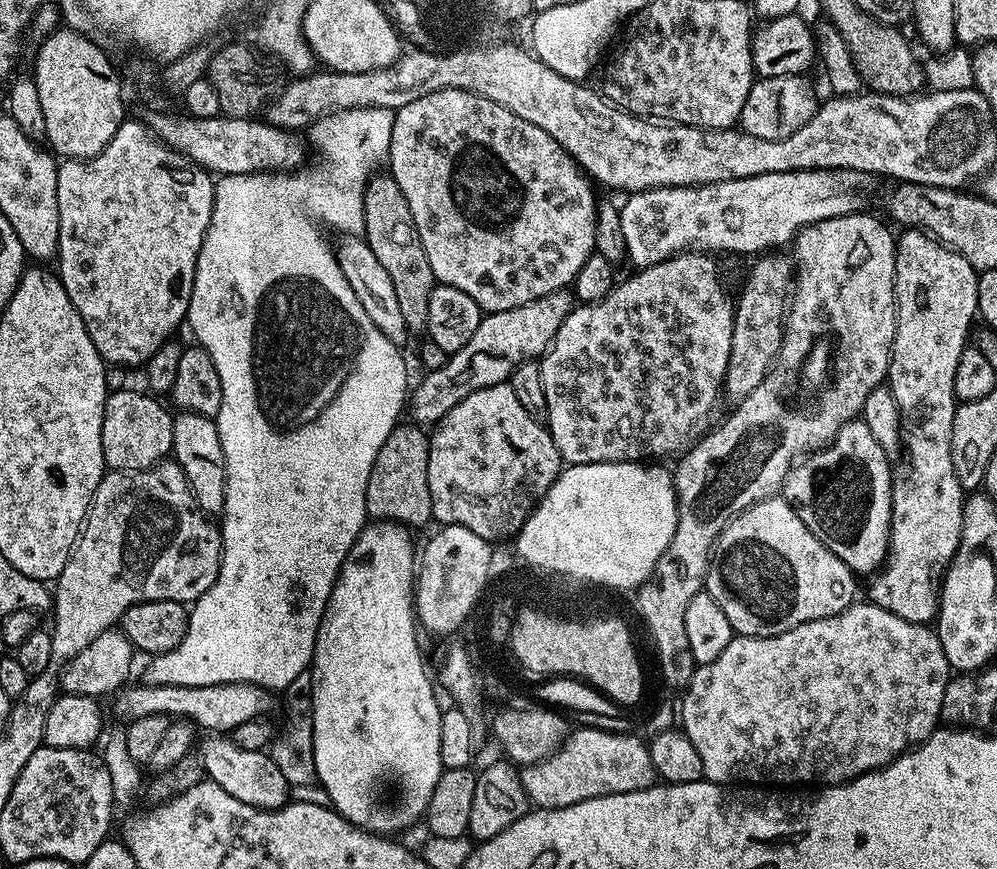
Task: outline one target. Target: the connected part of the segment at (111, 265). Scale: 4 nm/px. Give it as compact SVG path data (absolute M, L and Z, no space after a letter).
M128 118L120 125L114 138L92 160L65 159L56 170L56 185L58 186L58 218L60 219L60 247L58 261L60 272L58 279L70 302L78 310L86 330L90 334L90 342L98 350L100 357L112 366L129 366L128 364L147 365L148 359L156 353L163 344L169 343L168 334L179 324L185 323L188 315L188 303L192 293L192 283L196 273L196 259L202 238L208 229L210 214L212 213L212 194L214 180L202 168L187 166L188 168L175 168L168 164L168 159L173 159L171 148L160 143L147 128L137 119Z

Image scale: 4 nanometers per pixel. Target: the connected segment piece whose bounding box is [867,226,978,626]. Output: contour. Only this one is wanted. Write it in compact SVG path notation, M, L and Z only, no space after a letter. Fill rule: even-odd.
M912 226L896 240L896 337L892 339L892 351L888 361L887 387L891 388L901 417L917 420L920 429L912 436L908 448L912 451L912 480L916 485L908 488L904 496L892 497L892 526L890 547L882 571L869 590L867 599L884 608L890 614L911 624L928 626L935 621L938 611L937 581L956 555L956 546L965 531L966 492L960 489L957 469L952 466L952 416L956 412L952 375L963 354L972 316L977 315L976 299L978 272L958 254L955 248L941 244L935 236Z

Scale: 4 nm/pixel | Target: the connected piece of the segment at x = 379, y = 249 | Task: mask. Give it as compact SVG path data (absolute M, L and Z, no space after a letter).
M390 174L379 176L369 181L365 192L365 230L362 236L364 240L368 239L367 249L374 254L374 258L378 258L386 274L390 274L390 283L394 286L394 295L398 297L398 307L402 309L402 319L409 333L424 334L428 331L430 294L437 283L436 275L430 270L410 206L402 190L398 190L398 182Z

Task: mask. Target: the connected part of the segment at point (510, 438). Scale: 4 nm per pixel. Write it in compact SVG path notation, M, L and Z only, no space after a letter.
M508 382L483 388L477 392L470 393L466 398L462 398L440 419L440 423L435 425L433 432L436 433L431 433L428 441L428 469L426 470L428 494L430 506L432 507L432 520L440 526L445 524L464 526L466 530L472 530L474 534L478 534L478 538L489 542L504 540L507 536L509 538L515 537L519 533L520 527L527 522L528 516L532 513L533 508L540 503L541 496L548 491L548 488L555 482L556 477L562 471L560 452L554 446L551 432L548 431L547 427L541 421L530 418L530 414L526 414L526 410L519 404L518 398L514 394L511 383Z

